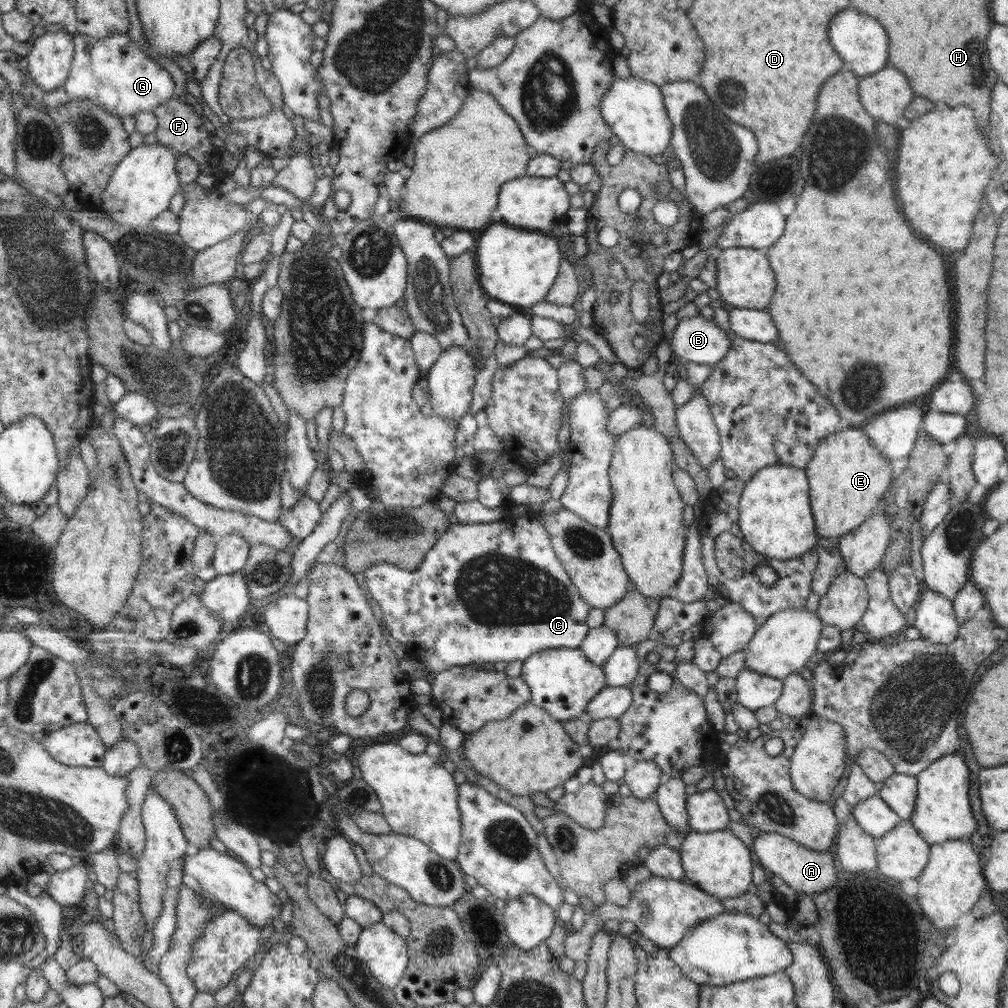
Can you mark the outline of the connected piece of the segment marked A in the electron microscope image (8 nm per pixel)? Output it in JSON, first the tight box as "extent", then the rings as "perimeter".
{"extent":[752,832,838,896],"perimeter":[[[760,832],[753,840],[752,855],[758,857],[760,865],[771,876],[780,877],[798,893],[802,892],[812,896],[814,892],[822,892],[826,888],[834,886],[834,882],[838,878],[834,854],[830,850],[828,847],[826,851],[814,851],[814,849],[810,849],[778,832]]]}

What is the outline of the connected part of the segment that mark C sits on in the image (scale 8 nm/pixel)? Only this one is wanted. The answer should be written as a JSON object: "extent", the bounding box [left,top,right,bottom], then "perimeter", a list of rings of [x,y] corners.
{"extent":[363,512,591,676],"perimeter":[[[527,512],[525,516],[514,518],[508,522],[494,521],[491,523],[460,524],[450,525],[448,530],[438,538],[436,544],[430,548],[420,566],[410,571],[409,569],[398,568],[395,564],[374,563],[364,571],[363,582],[368,586],[370,596],[380,606],[384,613],[384,623],[394,640],[406,647],[406,652],[412,659],[416,659],[426,665],[426,672],[429,676],[445,671],[452,666],[475,666],[481,668],[482,663],[498,663],[504,661],[526,661],[536,652],[547,649],[578,648],[584,641],[590,628],[587,626],[591,605],[582,599],[578,590],[574,587],[566,569],[562,566],[560,559],[554,552],[550,543],[550,533],[542,525],[539,514]]]}

